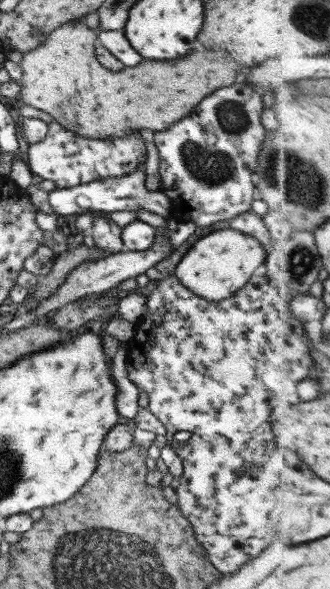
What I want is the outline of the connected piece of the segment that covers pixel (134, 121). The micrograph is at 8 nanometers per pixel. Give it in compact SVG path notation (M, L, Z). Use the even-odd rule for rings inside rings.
M71 21L59 25L39 45L31 51L23 51L18 65L21 78L18 80L19 97L23 104L43 111L61 128L71 131L83 139L105 139L120 136L123 131L141 131L149 129L158 133L169 128L171 123L183 119L203 97L207 97L217 89L228 87L237 79L239 65L231 61L225 51L191 51L185 59L175 59L173 63L153 63L141 61L135 67L125 67L123 71L111 73L105 69L94 54L97 43L95 30L89 29L80 21Z

